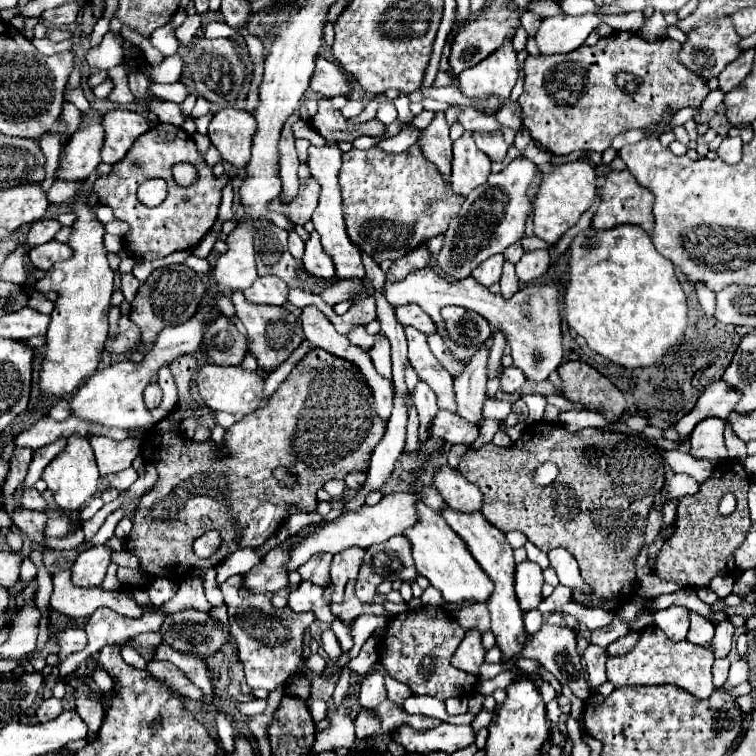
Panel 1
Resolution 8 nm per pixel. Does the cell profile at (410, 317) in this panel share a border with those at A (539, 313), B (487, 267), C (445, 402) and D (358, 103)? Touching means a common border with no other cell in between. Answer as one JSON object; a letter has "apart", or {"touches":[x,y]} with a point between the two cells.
{"A":{"touches":[421,308]},"B":"apart","C":{"touches":[416,329]},"D":"apart"}

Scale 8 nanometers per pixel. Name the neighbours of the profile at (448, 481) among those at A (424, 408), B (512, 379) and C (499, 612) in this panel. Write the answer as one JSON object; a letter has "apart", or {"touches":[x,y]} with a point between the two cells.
{"A":"apart","B":"apart","C":{"touches":[462,510]}}

